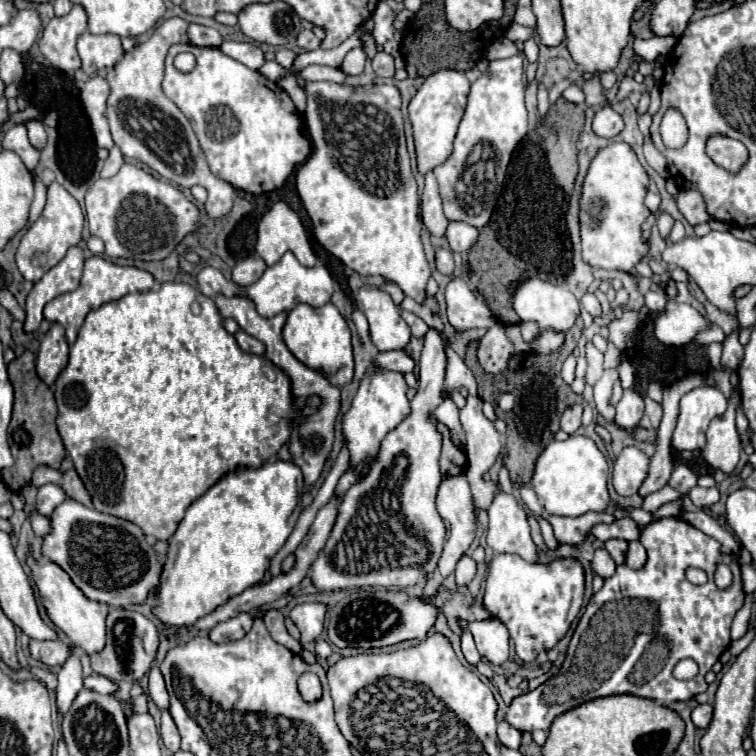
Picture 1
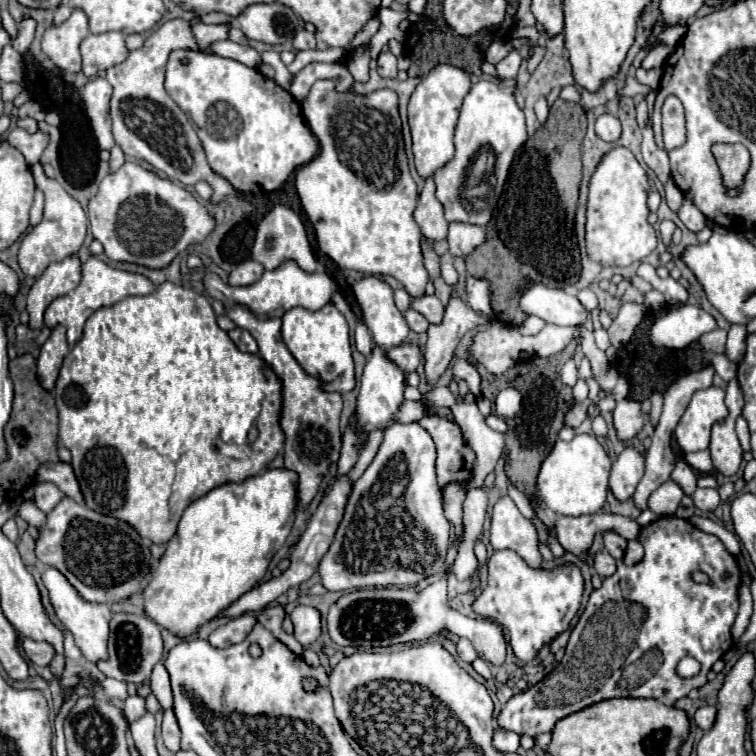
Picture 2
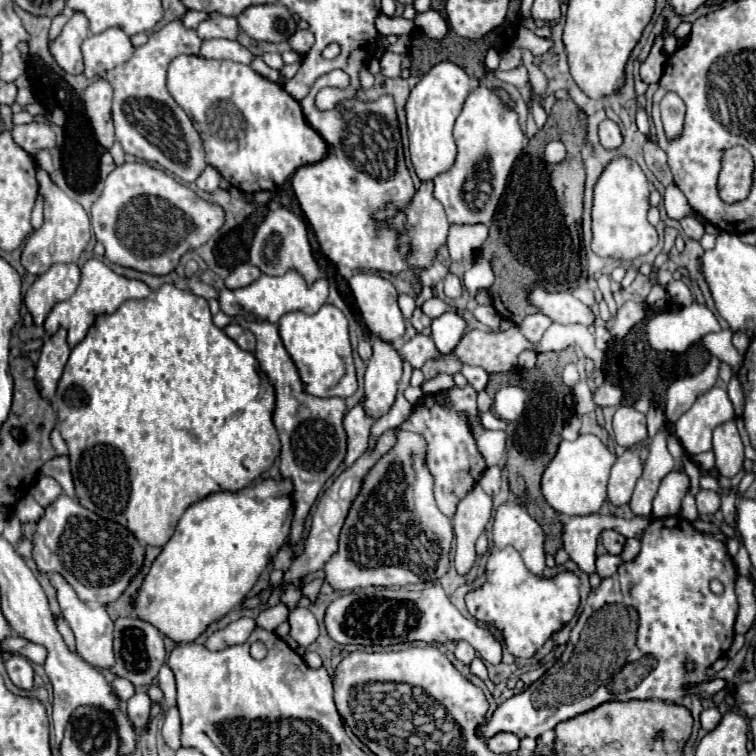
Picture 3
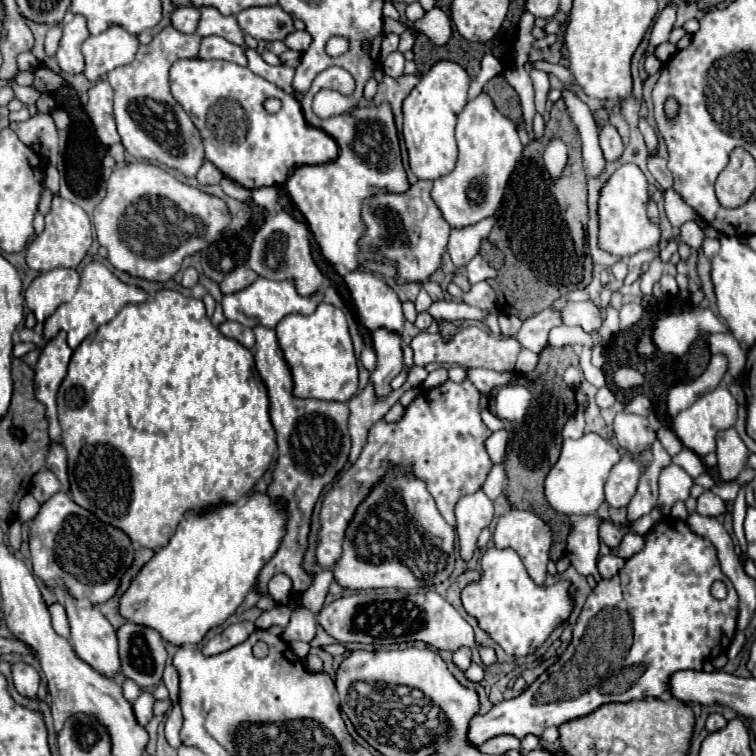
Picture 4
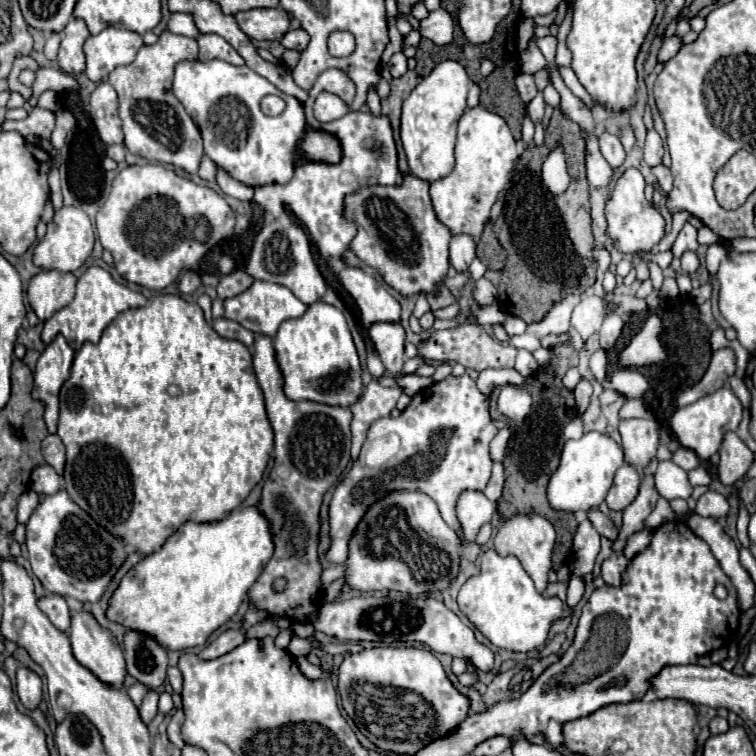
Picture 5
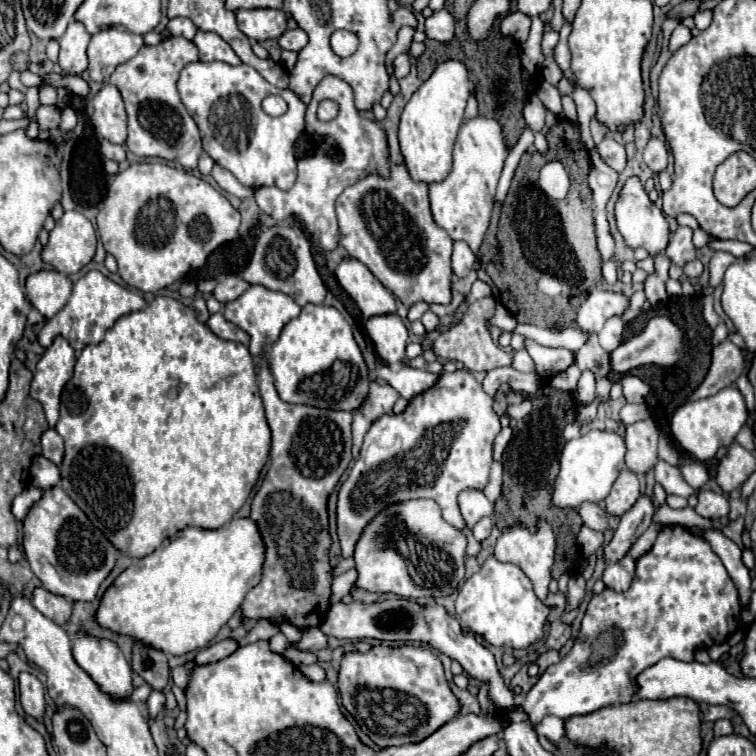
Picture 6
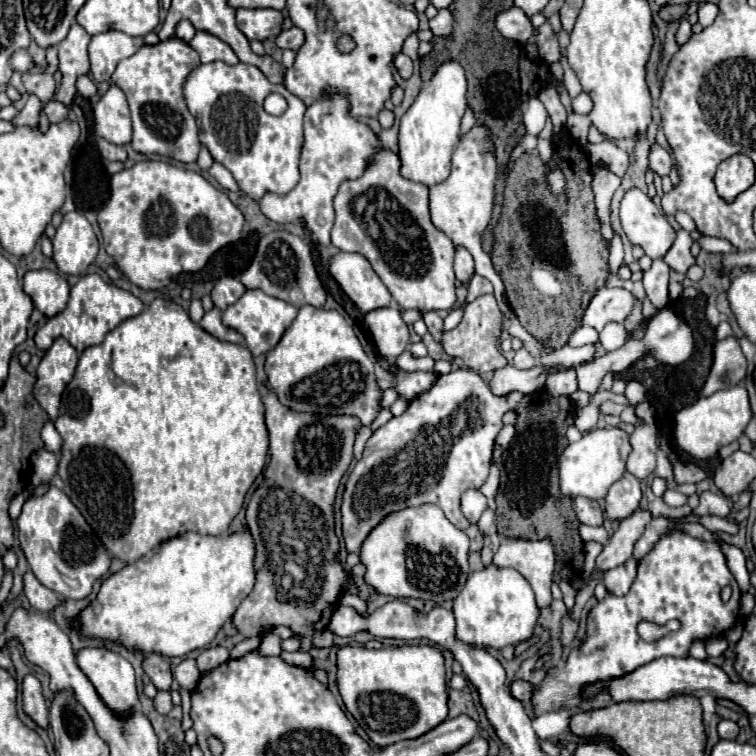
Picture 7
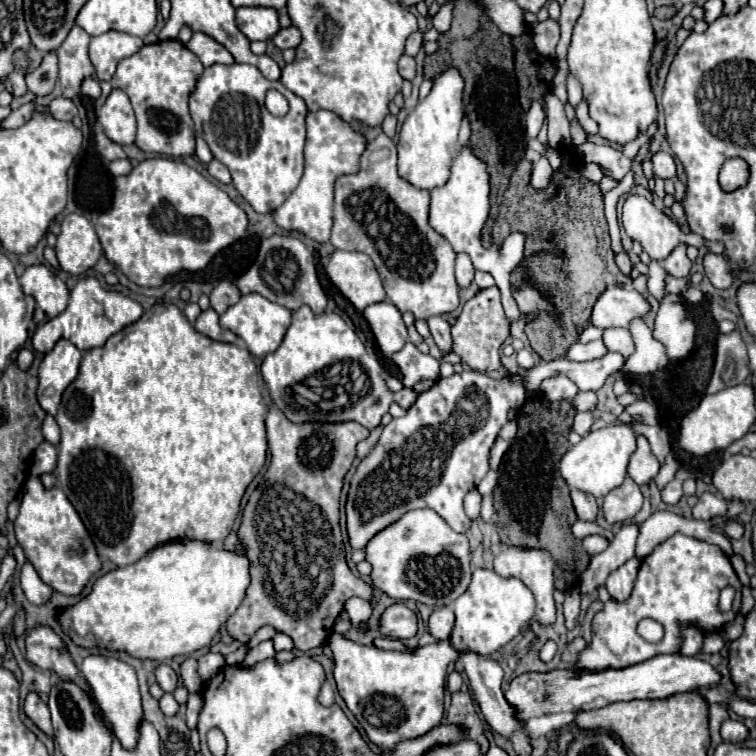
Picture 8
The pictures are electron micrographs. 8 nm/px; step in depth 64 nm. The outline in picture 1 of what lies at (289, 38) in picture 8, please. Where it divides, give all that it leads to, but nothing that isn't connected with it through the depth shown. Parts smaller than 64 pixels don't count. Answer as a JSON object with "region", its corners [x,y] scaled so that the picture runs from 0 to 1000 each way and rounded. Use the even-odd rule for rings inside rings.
{"region":[[[399,40],[392,58],[399,63],[399,66],[418,66],[423,61],[423,53],[415,48],[413,40]]]}

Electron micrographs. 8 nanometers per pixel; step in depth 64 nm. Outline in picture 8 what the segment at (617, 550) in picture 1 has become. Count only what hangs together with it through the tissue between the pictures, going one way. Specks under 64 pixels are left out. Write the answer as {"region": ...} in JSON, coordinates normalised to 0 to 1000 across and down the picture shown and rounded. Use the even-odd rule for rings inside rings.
{"region":[[[757,648],[757,664],[759,664],[759,675],[762,675],[762,680],[765,680],[767,688],[788,690],[791,667],[788,667],[788,659],[786,659],[786,656],[778,656],[778,653],[772,653],[772,651]]]}

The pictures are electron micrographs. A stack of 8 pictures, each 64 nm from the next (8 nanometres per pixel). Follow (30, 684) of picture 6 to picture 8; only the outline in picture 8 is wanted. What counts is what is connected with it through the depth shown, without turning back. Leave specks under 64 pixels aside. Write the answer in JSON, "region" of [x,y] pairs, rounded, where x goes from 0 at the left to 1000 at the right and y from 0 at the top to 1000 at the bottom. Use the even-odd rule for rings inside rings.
{"region":[[[37,915],[34,926],[32,926],[32,942],[56,968],[61,968],[63,974],[71,974],[69,955],[66,955],[66,939],[63,939],[61,929],[50,921],[50,915]]]}

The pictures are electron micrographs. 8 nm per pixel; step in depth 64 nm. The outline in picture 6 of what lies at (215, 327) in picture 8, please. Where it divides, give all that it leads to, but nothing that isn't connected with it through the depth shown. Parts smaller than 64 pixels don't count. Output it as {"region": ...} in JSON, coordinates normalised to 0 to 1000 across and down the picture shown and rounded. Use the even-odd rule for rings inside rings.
{"region":[[[291,413],[278,418],[278,423],[275,423],[275,434],[278,434],[286,444],[291,444],[291,447],[296,447],[296,450],[317,452],[317,455],[325,455],[325,458],[328,458],[328,452],[331,452],[331,444],[328,444],[320,434],[315,434],[312,429],[302,426]]]}

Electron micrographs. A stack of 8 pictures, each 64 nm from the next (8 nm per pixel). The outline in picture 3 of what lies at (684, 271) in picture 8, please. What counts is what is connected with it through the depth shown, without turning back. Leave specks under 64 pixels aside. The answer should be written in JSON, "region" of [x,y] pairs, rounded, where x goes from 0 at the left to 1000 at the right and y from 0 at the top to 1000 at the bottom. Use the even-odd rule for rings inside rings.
{"region":[[[921,283],[905,286],[905,288],[899,291],[899,296],[902,296],[905,307],[907,307],[913,315],[918,315],[918,317],[926,317],[926,315],[929,315],[929,310],[931,310],[931,296],[921,288]]]}

